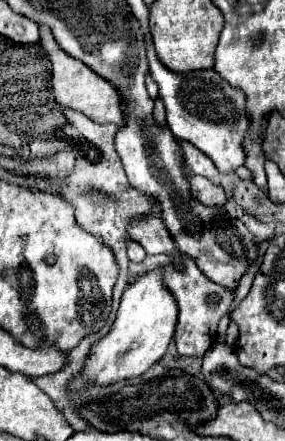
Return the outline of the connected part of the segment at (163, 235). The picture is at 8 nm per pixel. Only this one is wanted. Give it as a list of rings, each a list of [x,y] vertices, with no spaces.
[[[151,214],[151,218],[143,218],[143,222],[131,222],[131,230],[127,232],[131,234],[133,240],[137,240],[145,248],[145,252],[149,254],[167,252],[173,256],[171,262],[175,266],[181,266],[181,256],[175,252],[173,238],[159,216]]]

